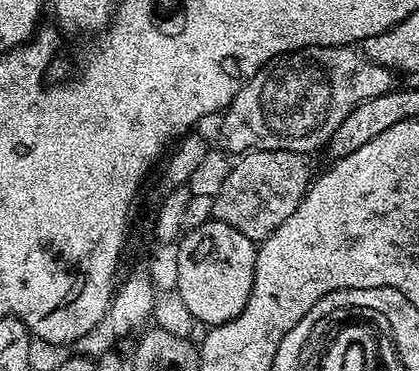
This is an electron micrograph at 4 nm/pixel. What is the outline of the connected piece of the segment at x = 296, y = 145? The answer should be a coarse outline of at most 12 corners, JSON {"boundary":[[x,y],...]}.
{"boundary":[[353,46],[273,58],[219,140],[312,155],[394,71]]}

